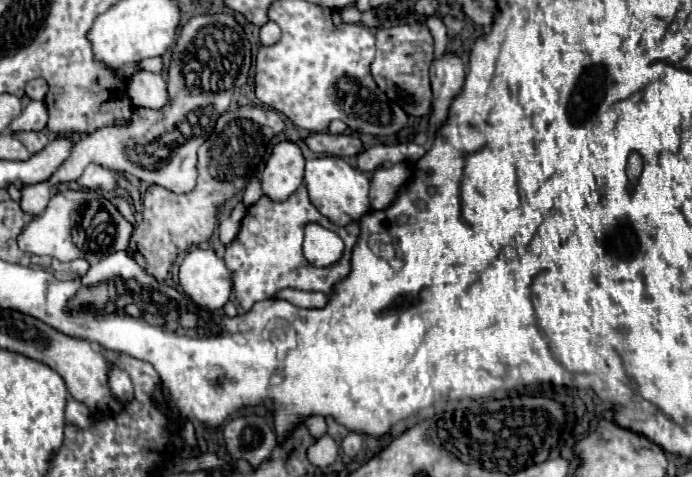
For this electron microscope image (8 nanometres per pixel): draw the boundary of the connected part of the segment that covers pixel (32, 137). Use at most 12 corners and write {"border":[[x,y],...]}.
{"border":[[46,131],[18,133],[18,141],[30,153],[42,151],[50,137]]}

